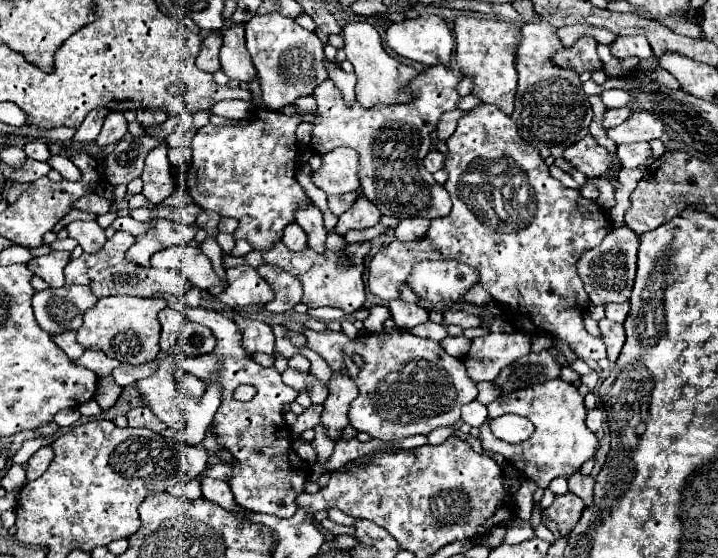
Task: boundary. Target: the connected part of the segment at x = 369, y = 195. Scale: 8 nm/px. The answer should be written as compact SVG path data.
M431 66L419 74L409 86L417 98L411 104L391 104L387 108L359 108L359 102L345 106L337 86L325 80L315 88L313 96L321 106L321 144L311 144L315 154L327 154L338 146L349 146L359 154L359 180L367 200L371 200L383 216L397 218L439 218L451 212L451 198L423 166L425 154L433 144L433 130L443 112L457 108L459 74L445 66Z

